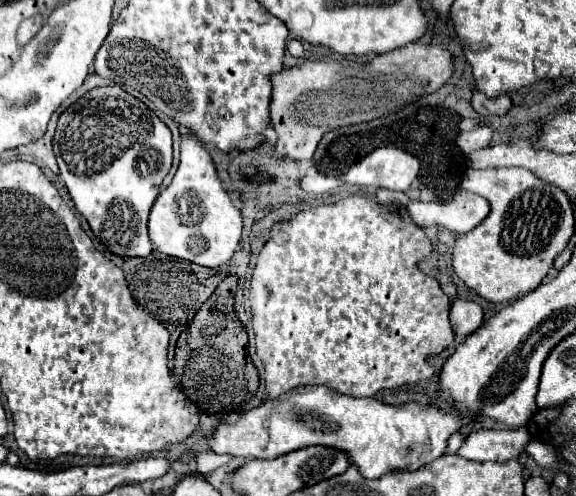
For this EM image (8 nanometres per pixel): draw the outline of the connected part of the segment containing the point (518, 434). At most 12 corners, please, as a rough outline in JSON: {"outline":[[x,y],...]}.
{"outline":[[526,427],[470,431],[458,455],[470,461],[520,459]]}

